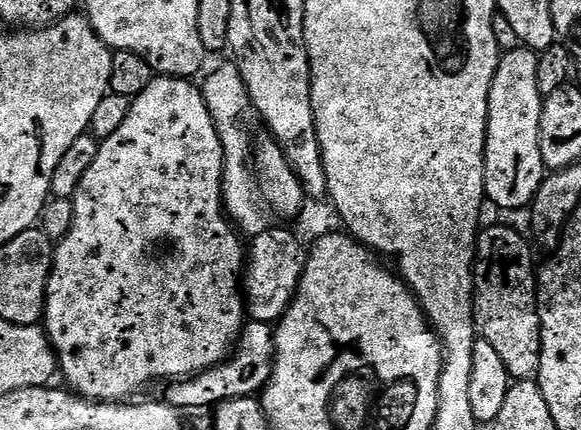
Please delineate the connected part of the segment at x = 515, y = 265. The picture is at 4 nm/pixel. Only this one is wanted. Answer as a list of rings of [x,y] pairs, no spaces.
[[[494,223],[478,233],[477,255],[474,261],[473,319],[480,339],[491,343],[511,374],[518,379],[530,379],[541,361],[541,315],[537,305],[537,266],[533,264],[533,250],[528,237],[515,229]]]

